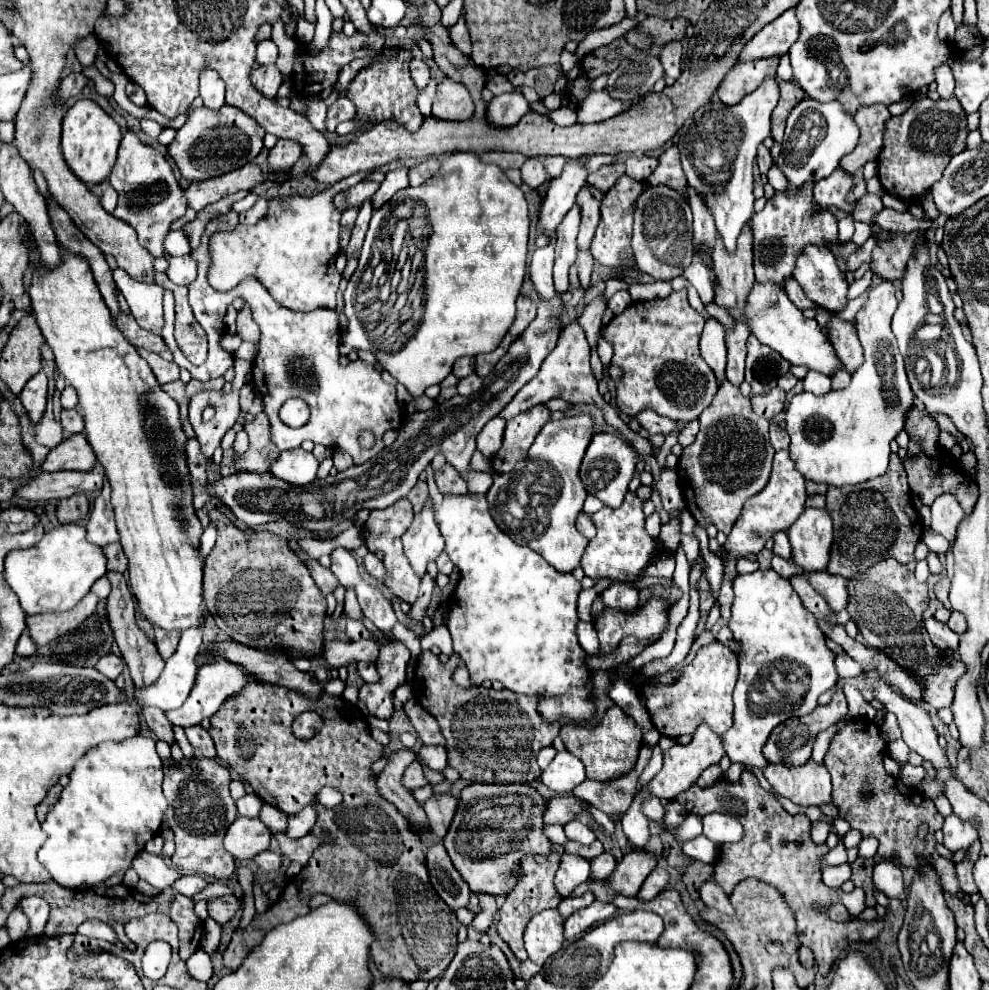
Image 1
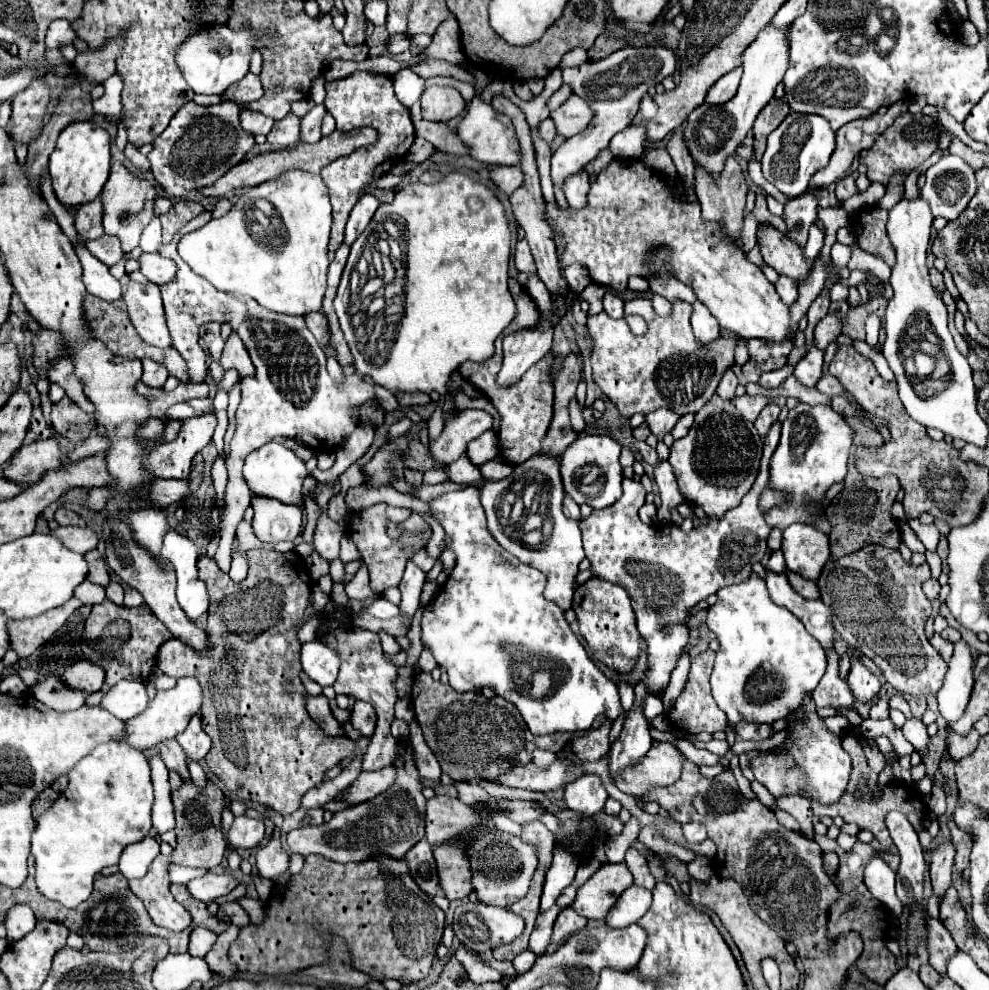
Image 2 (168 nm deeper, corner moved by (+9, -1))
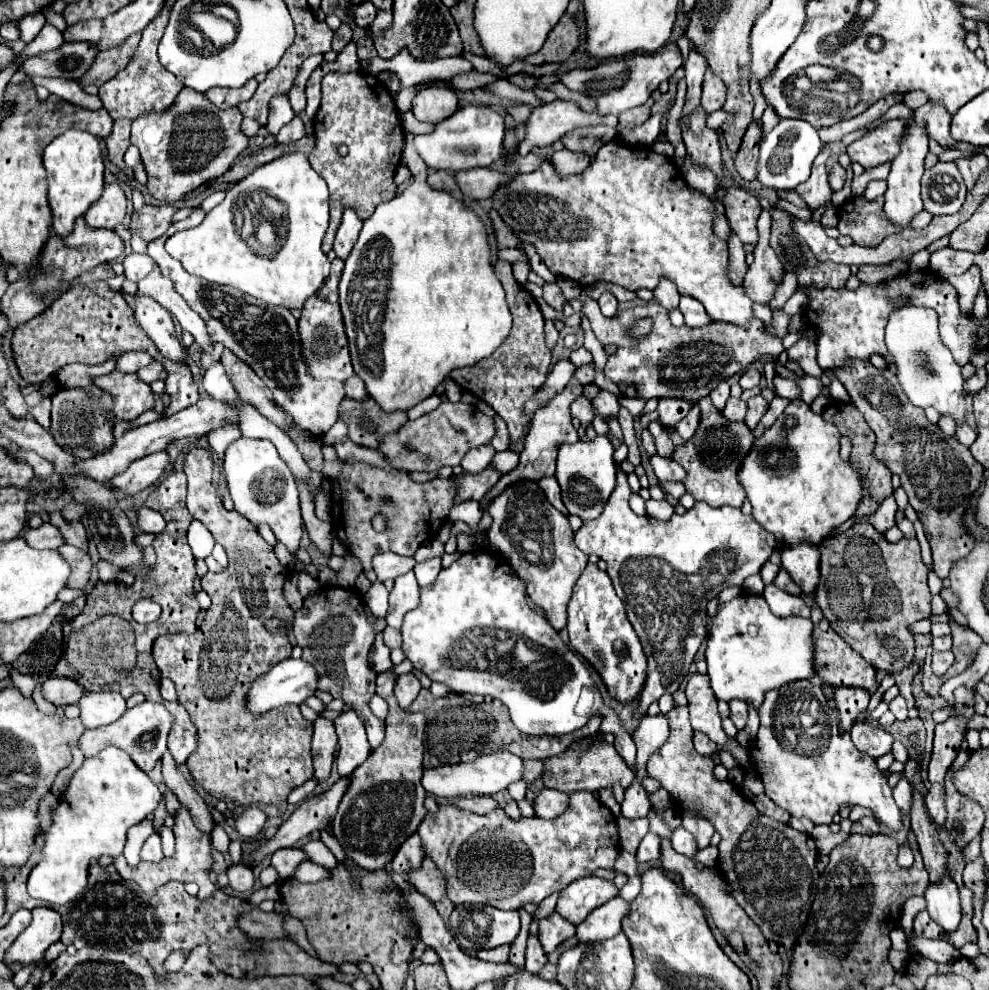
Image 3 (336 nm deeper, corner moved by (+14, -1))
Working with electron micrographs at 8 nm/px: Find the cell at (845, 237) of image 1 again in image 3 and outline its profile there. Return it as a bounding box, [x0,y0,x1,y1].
[863,180,885,200]

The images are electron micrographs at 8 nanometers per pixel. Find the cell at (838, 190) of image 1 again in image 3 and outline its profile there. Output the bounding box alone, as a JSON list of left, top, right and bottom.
[771,210,851,288]

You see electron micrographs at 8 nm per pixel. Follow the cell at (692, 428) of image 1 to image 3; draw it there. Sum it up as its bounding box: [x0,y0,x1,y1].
[675,404,699,440]

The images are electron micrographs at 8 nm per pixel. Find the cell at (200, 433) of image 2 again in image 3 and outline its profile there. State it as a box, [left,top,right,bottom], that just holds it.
[111,452,171,494]

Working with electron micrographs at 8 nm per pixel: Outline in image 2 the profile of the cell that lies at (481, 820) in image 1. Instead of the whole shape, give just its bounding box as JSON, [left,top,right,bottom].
[434,840,472,900]

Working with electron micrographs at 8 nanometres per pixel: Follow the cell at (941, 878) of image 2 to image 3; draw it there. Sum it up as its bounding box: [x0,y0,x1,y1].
[925,878,961,932]

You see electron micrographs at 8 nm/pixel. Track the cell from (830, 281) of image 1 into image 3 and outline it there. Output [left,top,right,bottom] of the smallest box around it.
[725,188,761,246]

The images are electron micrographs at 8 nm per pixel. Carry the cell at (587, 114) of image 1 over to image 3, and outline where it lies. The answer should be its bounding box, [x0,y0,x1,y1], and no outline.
[519,100,618,154]

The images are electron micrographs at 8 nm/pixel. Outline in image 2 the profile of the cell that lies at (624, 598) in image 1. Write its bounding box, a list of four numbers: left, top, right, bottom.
[572,578,644,674]

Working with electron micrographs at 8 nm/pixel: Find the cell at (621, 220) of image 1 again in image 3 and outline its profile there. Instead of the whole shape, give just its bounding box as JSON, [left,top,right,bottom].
[493,142,755,328]

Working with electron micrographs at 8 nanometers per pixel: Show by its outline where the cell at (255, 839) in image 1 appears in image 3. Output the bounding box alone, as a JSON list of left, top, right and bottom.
[235,806,267,840]

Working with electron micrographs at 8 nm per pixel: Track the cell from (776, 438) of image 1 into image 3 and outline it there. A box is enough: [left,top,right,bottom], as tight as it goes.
[745,396,769,428]

